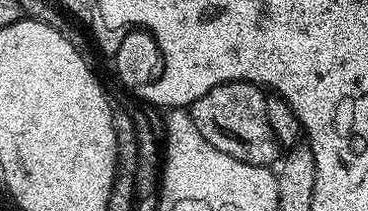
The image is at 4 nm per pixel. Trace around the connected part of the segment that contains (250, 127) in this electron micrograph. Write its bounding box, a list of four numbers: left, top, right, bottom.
[187,81,279,165]

